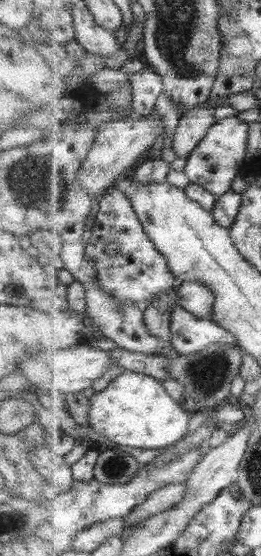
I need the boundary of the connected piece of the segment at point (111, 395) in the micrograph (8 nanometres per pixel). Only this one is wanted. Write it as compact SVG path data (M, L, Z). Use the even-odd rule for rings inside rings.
M125 370L106 390L90 393L90 400L92 406L87 426L119 446L159 450L176 445L187 434L191 422L191 413L169 396L162 382L144 373Z

